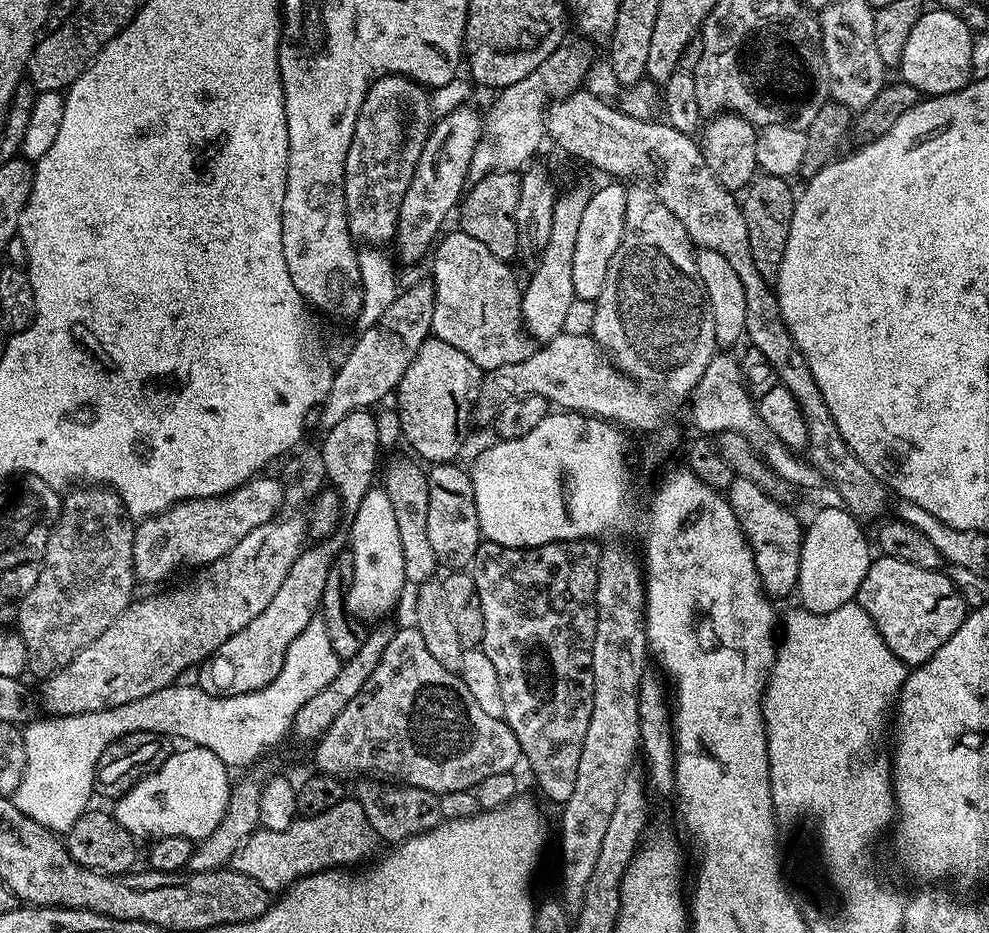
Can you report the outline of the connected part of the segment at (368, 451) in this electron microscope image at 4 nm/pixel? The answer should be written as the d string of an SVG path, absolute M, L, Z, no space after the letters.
M358 411L348 413L340 423L323 433L324 444L319 445L322 459L325 462L327 483L335 488L344 507L345 517L352 517L362 506L362 498L377 483L378 464L376 459L382 455L376 416L371 411Z

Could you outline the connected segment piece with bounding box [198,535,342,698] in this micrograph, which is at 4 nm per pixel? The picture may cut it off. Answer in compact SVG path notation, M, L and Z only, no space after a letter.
M335 535L328 540L305 547L298 562L294 562L294 566L290 566L290 574L286 574L286 579L282 581L282 587L278 589L278 594L274 594L270 606L266 606L266 610L262 610L262 614L258 614L258 618L254 618L254 622L250 622L250 626L242 626L242 630L238 630L238 634L226 638L226 642L222 642L222 646L218 646L216 653L199 665L199 691L217 698L227 698L254 690L262 690L266 686L270 686L270 682L274 682L274 678L278 678L278 670L282 670L282 662L286 662L286 650L290 650L290 642L294 642L294 638L298 638L298 634L302 634L302 630L306 630L306 626L310 626L310 622L317 619L318 613L321 611L322 594L326 590L326 574L330 574L330 566L334 562L334 558L342 551L340 539L339 535Z

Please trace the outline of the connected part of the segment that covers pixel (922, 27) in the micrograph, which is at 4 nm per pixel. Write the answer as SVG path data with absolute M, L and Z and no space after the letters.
M925 10L920 20L914 22L912 36L906 38L906 50L902 61L902 80L912 84L920 94L939 94L957 92L969 83L968 46L970 31L968 24L960 20L961 13L956 10Z

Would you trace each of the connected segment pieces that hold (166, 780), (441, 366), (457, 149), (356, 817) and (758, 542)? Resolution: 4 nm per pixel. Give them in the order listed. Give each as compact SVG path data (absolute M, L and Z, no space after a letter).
M184 746L181 752L173 751L162 762L162 766L156 772L151 772L145 780L140 780L124 796L115 801L114 815L119 824L134 838L148 836L181 836L190 838L193 842L205 840L222 822L222 818L228 809L230 794L232 793L233 781L228 780L230 769L214 754L205 748L195 746Z
M435 338L422 342L394 391L394 408L400 413L403 439L406 444L408 440L421 461L428 460L429 465L434 465L457 459L456 455L468 436L468 420L470 424L474 405L480 397L481 383L482 369L474 366L474 362L470 362L462 350L454 350L450 342Z
M472 106L445 112L435 121L422 150L422 158L418 158L414 178L410 178L410 186L406 186L402 210L398 212L394 249L396 248L397 256L395 259L401 265L419 265L422 261L420 259L424 255L425 259L437 243L442 232L440 227L447 222L448 215L457 211L469 183L470 158L474 158L474 146L478 146L478 138L483 129L481 113L476 113Z
M345 798L338 802L338 806L334 806L334 810L326 810L326 814L298 818L290 826L286 826L286 830L261 827L236 851L231 867L254 878L254 882L258 882L258 886L265 888L268 893L280 894L302 877L312 876L315 872L326 872L335 868L344 870L349 866L363 865L363 860L375 850L376 844L378 845L378 837L366 818L366 810L362 810L362 806L355 798Z
M733 479L726 490L728 505L732 507L740 529L752 548L753 560L760 575L760 585L769 597L792 596L800 579L800 543L804 540L802 520L791 507L774 501L757 486L741 479Z

